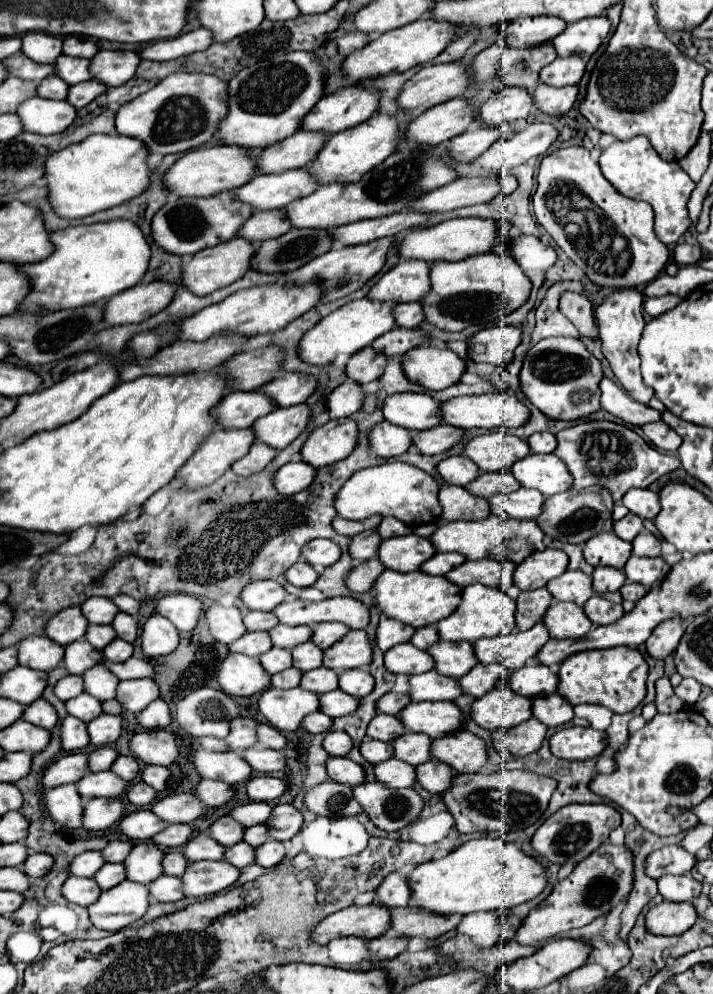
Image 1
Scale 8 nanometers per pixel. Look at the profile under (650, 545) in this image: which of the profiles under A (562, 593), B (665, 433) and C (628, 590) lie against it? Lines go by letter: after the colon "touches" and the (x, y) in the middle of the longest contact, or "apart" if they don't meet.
A: apart
B: apart
C: apart

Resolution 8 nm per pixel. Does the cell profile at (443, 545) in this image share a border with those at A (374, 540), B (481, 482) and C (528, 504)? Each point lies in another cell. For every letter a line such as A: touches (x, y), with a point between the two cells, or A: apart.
A: apart
B: apart
C: touches (513, 517)

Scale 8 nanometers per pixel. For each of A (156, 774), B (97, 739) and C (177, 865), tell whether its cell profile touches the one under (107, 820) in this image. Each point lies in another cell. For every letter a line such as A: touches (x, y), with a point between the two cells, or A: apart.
A: apart
B: apart
C: apart

